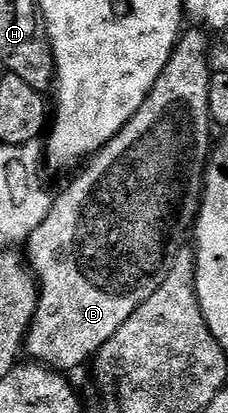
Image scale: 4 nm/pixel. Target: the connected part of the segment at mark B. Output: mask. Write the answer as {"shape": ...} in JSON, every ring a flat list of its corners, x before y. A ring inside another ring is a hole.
{"shape":[[192,28,189,31,189,34,187,31,177,41,176,47,172,49,172,55,166,64,166,68,162,68,154,88,142,104,142,108,138,108,138,112,134,112,132,119,101,150,97,150,91,158,87,159,86,165,79,171,81,174,61,194,57,193,55,195,50,212,38,224,38,228,34,228,34,232,28,238,26,262,33,275,38,279,36,311,28,324,26,333,26,354,28,352,29,356,32,357,29,359,33,363,57,372,69,372,68,370,74,369,75,366,82,365,87,358,88,361,95,359,97,352,102,348,102,344,106,344,106,340,110,340,110,336,114,336,114,332,118,332,118,328,122,328,122,324,126,324,126,320,149,298,158,285,158,275,161,273,160,265,164,262,164,245,168,242,168,233,172,230,172,221,175,220,176,213,183,208,184,201,188,198,188,181,192,178,192,157,196,154,196,129,200,126,200,117,203,119,208,109,210,60,207,54,210,50,210,45,208,46,209,35,200,28]]}

